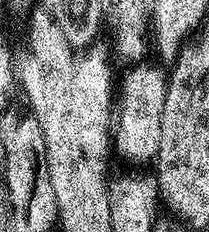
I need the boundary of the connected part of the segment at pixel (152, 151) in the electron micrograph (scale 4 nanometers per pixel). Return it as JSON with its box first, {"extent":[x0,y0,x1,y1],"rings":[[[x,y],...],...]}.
{"extent":[114,61,168,164],"rings":[[[140,61],[118,83],[118,110],[114,115],[114,149],[132,163],[151,164],[158,153],[158,140],[162,138],[162,105],[166,105],[168,76],[165,68],[151,67]]]}

